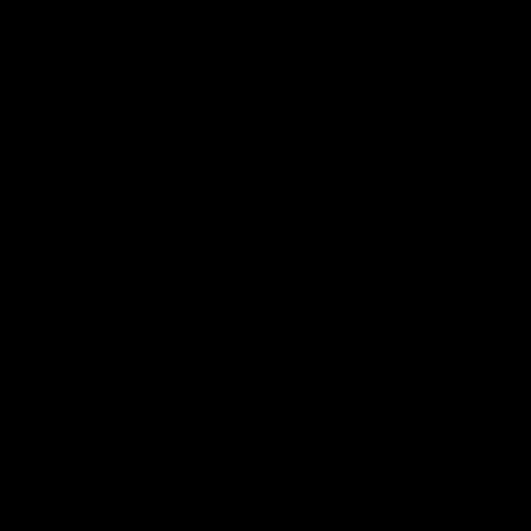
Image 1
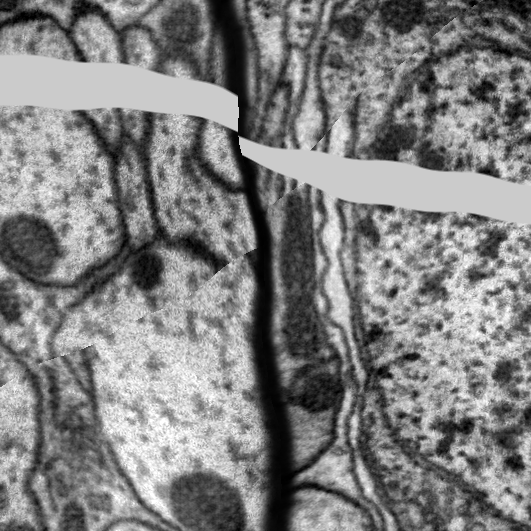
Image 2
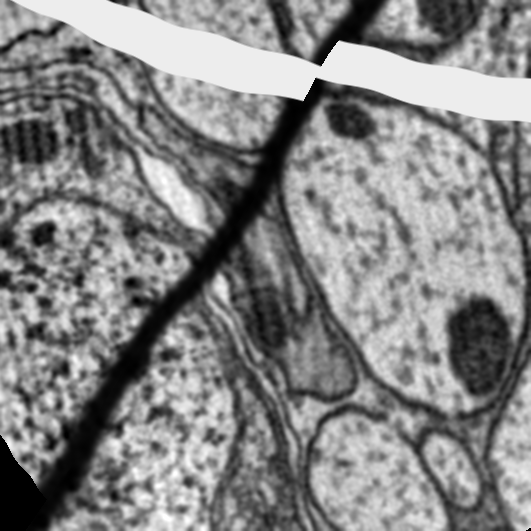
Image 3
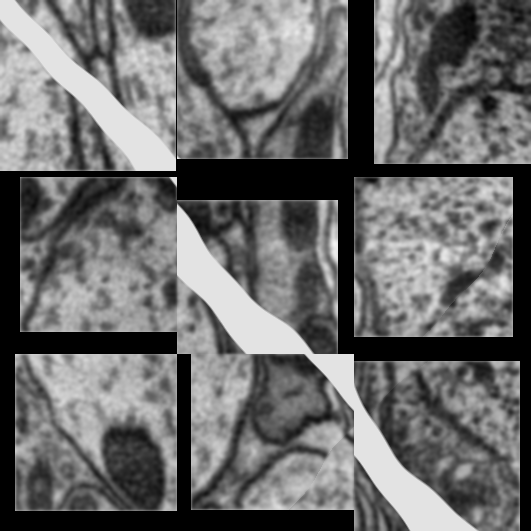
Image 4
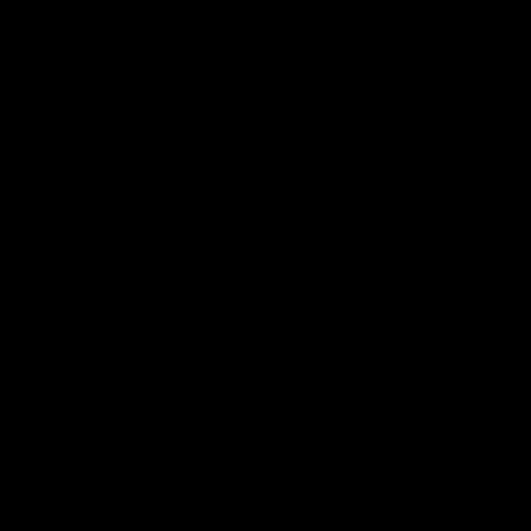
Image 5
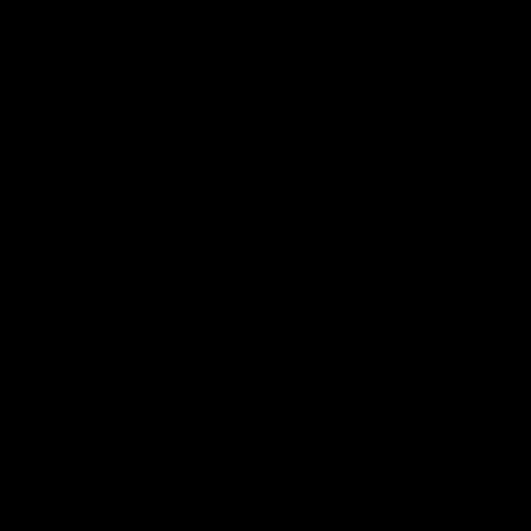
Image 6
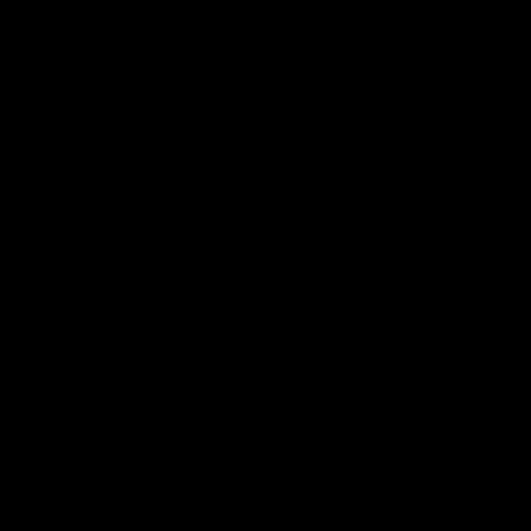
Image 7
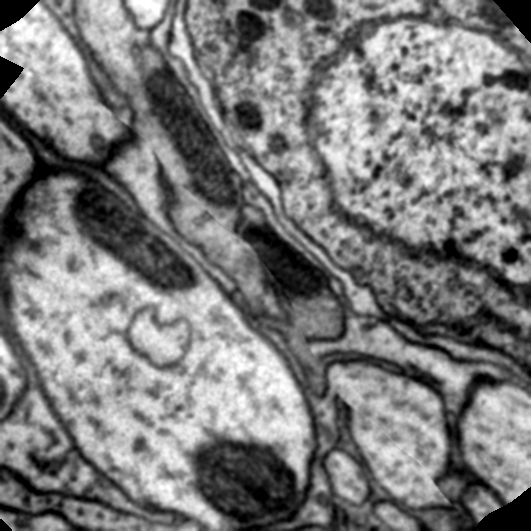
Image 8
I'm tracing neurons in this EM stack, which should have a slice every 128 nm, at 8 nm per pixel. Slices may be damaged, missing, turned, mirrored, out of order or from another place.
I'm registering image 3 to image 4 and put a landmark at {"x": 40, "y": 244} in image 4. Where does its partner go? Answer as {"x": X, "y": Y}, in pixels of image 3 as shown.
{"x": 440, "y": 38}

